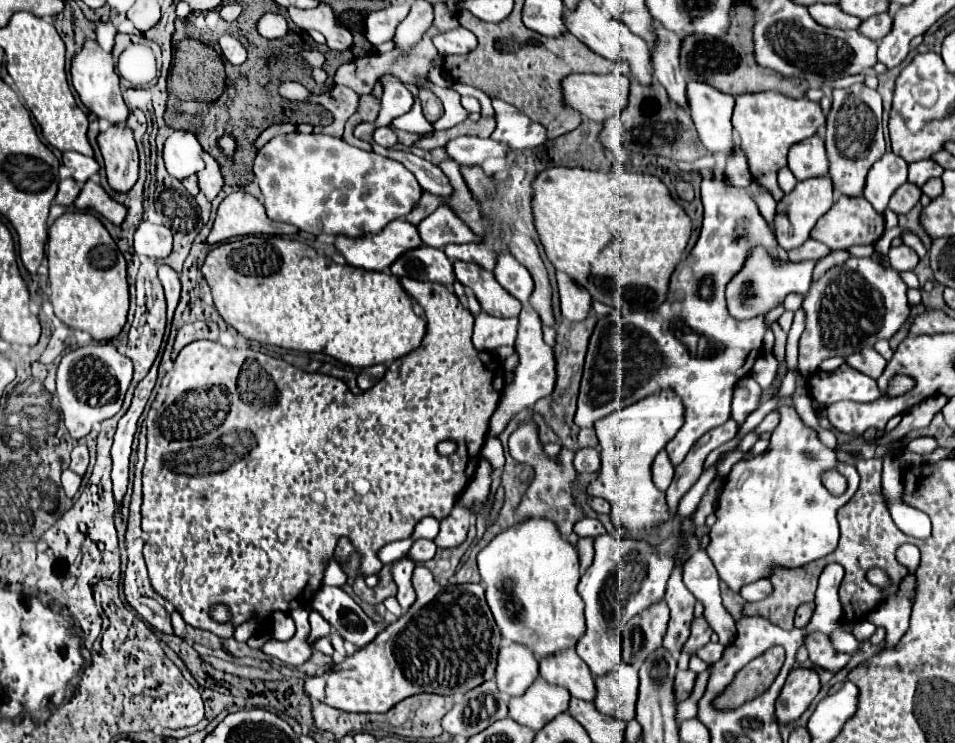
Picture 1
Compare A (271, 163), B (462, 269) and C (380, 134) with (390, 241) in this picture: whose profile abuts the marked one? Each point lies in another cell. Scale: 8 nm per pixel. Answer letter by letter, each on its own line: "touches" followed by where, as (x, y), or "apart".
A: touches (368, 234)
B: apart
C: apart

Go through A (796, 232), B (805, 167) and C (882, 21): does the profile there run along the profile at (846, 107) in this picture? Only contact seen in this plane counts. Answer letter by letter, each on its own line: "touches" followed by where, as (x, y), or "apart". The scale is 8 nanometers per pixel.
A: touches (832, 182)
B: touches (826, 153)
C: apart

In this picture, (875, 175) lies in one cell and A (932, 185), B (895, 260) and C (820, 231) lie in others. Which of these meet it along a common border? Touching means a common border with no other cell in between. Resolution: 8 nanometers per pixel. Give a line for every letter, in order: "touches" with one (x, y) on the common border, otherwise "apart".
A: apart
B: apart
C: touches (872, 205)

